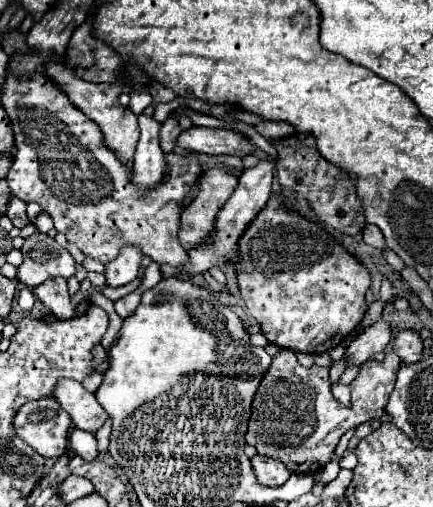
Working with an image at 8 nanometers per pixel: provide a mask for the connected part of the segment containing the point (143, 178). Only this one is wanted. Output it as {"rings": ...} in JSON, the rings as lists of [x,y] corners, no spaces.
{"rings":[[[144,114],[138,116],[138,122],[140,122],[140,140],[134,156],[134,184],[146,190],[158,184],[164,170],[164,154],[158,144],[158,130],[162,124],[156,122],[152,116]]]}

